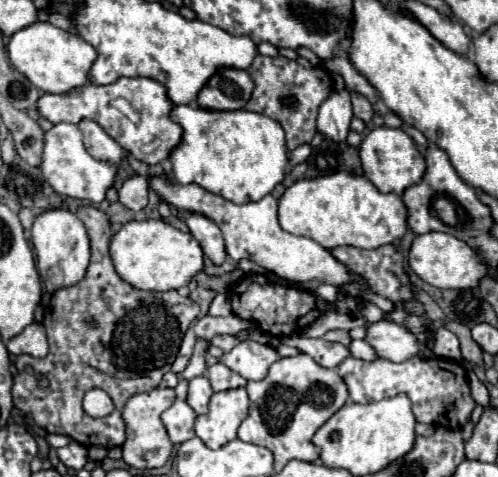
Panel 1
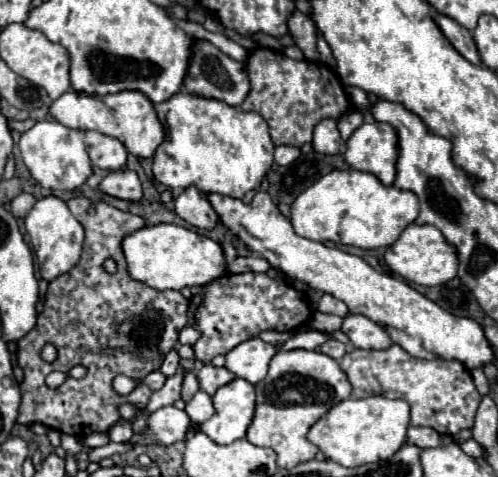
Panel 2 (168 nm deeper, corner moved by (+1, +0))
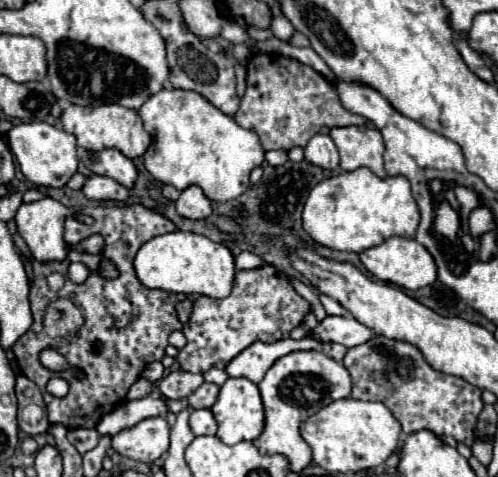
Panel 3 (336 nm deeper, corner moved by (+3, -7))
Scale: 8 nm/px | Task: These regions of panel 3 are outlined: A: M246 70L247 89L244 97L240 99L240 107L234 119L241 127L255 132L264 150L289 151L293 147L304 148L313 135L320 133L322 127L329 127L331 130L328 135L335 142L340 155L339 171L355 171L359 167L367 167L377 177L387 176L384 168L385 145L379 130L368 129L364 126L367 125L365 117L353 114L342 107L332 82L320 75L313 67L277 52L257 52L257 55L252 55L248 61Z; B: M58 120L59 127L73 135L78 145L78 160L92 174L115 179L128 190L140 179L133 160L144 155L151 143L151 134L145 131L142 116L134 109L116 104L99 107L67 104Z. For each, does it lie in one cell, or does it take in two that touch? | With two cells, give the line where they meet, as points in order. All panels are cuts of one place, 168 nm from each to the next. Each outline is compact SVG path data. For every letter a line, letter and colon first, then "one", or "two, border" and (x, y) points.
A: two, border (363, 126), (352, 124), (348, 126), (332, 126), (330, 128)
B: two, border (78, 148), (99, 150), (112, 147), (120, 150), (132, 160)

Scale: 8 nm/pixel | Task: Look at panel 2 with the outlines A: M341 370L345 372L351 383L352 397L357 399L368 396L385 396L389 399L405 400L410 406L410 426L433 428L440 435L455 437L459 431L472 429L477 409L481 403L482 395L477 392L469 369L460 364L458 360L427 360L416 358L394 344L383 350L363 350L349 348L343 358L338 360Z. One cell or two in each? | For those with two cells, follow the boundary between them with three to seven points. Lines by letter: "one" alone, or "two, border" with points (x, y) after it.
A: one

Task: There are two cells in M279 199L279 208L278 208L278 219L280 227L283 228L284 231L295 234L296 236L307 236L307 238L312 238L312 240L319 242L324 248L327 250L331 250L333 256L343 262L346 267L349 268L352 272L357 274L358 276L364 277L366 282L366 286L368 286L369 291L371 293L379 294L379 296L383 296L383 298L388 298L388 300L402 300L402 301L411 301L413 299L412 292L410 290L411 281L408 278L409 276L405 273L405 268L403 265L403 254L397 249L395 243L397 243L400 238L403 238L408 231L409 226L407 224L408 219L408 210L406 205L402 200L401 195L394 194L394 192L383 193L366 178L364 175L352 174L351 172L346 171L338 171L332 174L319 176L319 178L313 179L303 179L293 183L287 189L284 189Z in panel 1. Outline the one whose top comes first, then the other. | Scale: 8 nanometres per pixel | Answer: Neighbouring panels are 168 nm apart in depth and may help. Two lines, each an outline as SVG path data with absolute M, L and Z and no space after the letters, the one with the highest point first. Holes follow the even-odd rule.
M338 171L319 178L303 179L284 189L279 199L278 219L284 231L296 236L307 236L319 242L327 250L341 246L374 249L385 244L395 244L408 231L408 210L401 195L394 192L383 193L364 175Z
M385 244L380 248L362 249L355 246L341 246L331 249L333 256L343 262L346 267L358 276L364 277L366 286L371 293L379 294L388 300L411 301L413 299L410 290L411 281L405 273L403 254L395 244Z

